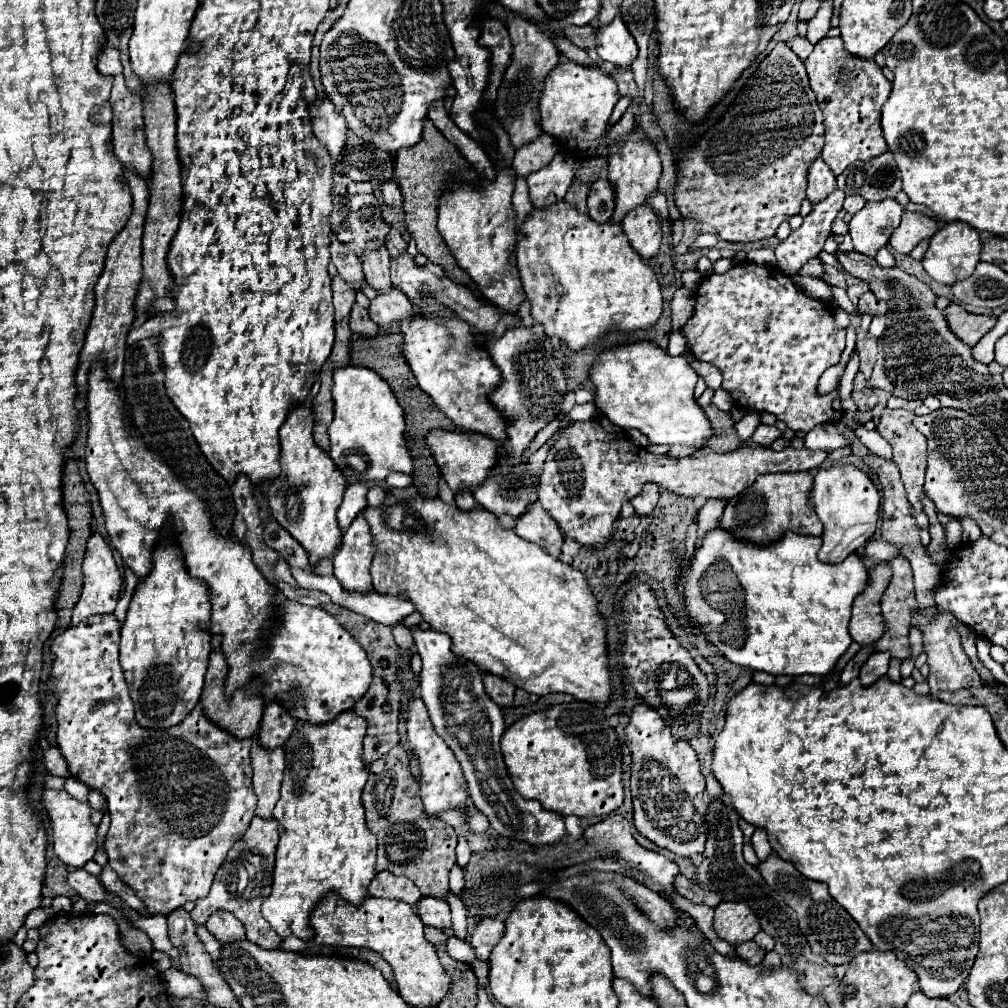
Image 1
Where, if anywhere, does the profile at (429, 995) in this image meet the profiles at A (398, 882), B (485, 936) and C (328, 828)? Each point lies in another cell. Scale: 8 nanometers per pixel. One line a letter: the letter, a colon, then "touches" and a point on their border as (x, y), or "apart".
A: touches (392, 898)
B: apart
C: touches (322, 897)

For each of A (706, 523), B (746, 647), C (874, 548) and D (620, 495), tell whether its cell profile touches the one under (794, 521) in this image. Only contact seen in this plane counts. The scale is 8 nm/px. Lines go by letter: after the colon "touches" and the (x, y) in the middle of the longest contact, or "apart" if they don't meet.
A: touches (722, 513)
B: touches (766, 545)
C: apart
D: touches (770, 472)

